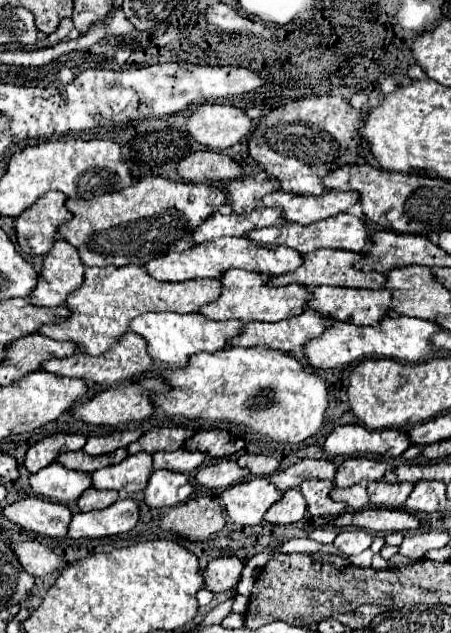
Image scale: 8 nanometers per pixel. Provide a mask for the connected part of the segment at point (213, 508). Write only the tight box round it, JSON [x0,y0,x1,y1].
[159,497,225,541]

